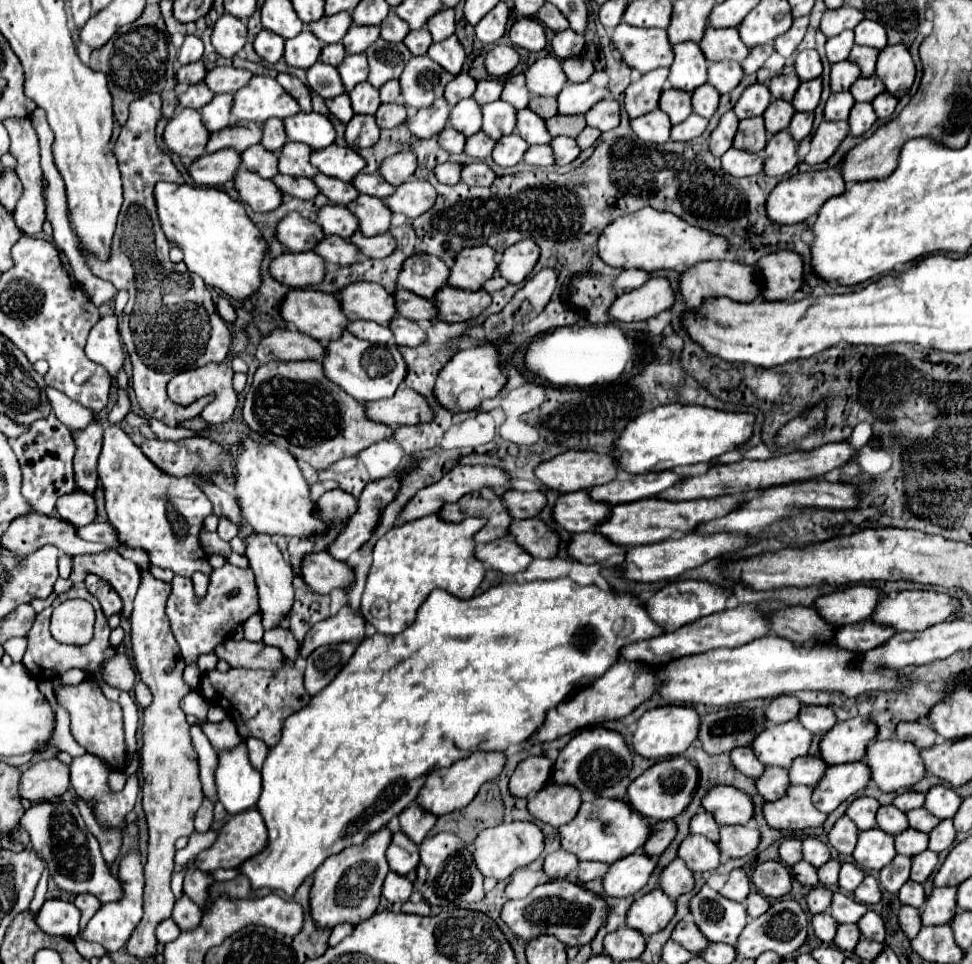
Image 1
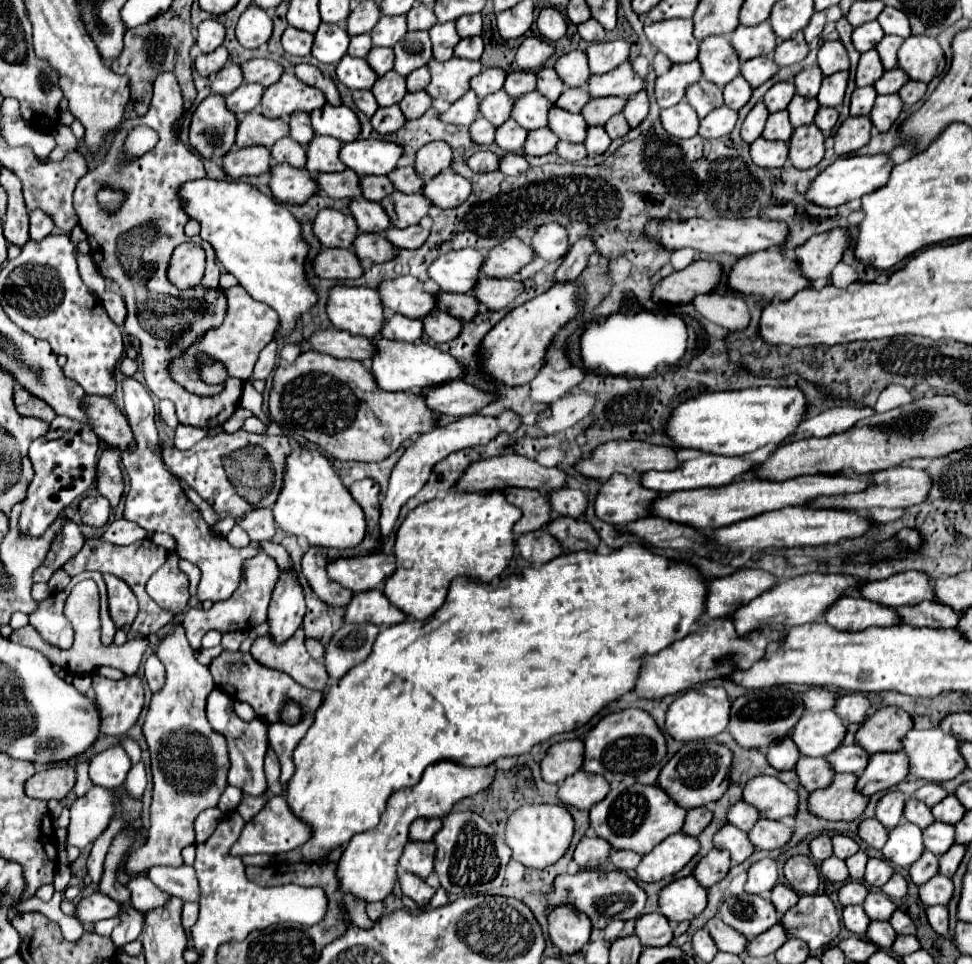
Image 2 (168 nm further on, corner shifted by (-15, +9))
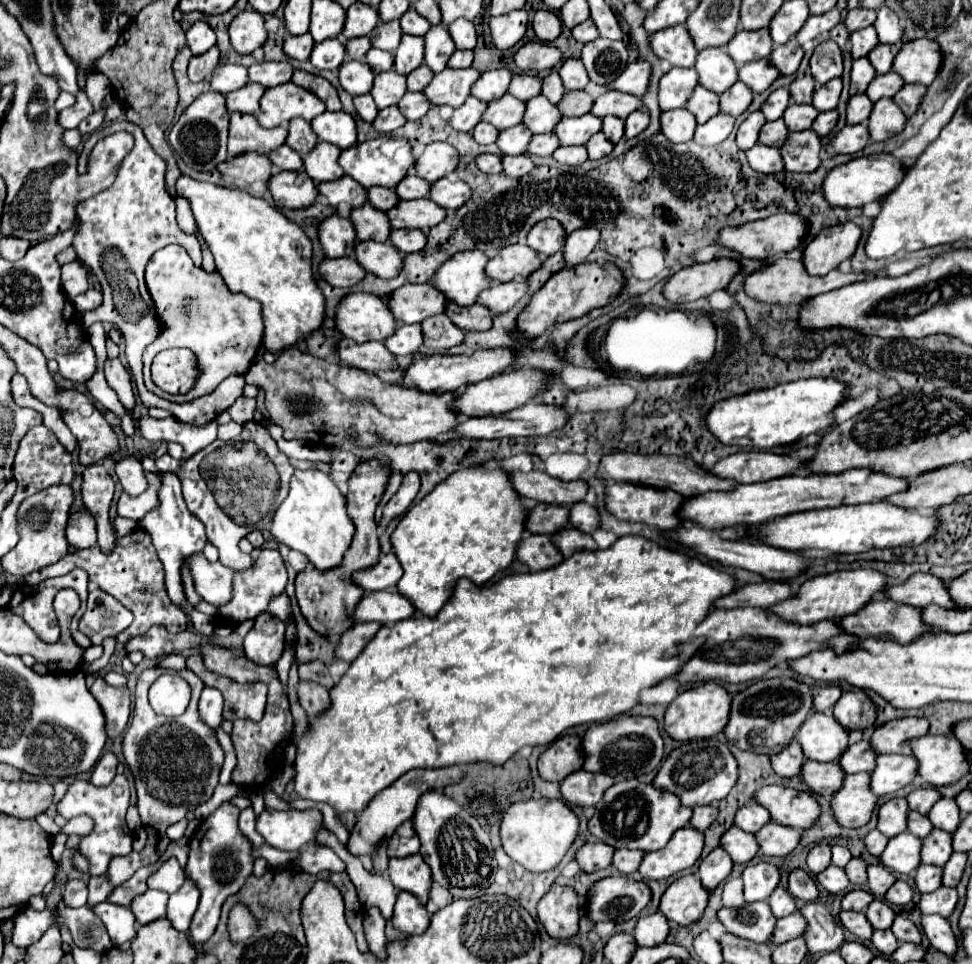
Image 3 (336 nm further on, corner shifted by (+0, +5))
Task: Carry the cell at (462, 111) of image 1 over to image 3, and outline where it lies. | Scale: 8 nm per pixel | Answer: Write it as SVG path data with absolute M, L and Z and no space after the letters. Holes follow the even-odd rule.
M505 95L489 103L483 121L495 125L497 129L509 129L513 125L519 125L523 115L525 115L525 101L519 101L513 95Z

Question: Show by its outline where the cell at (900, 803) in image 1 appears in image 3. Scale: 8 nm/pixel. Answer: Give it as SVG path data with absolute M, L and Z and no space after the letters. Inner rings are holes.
M927 787L927 789L915 789L913 793L909 793L907 801L911 811L919 811L923 815L927 815L931 811L931 807L941 799L941 793L935 787Z

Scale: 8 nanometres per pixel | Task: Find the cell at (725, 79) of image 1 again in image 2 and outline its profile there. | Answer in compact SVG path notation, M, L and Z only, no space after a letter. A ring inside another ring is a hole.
M760 55L756 59L750 59L746 63L742 63L742 69L740 69L740 75L752 85L752 87L758 87L762 85L764 81L768 81L772 75L776 75L776 65L774 61L768 57L768 55Z

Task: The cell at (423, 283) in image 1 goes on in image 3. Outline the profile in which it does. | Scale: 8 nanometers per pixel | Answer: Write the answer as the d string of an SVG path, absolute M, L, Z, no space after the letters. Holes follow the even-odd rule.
M461 251L445 261L435 273L435 287L453 303L467 307L477 301L477 295L491 287L485 275L489 257L483 251Z

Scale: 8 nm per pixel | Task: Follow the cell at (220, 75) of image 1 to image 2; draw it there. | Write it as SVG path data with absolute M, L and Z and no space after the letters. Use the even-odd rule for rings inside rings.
M250 59L240 65L244 81L246 83L260 83L264 87L270 87L276 83L282 75L282 65L272 59Z

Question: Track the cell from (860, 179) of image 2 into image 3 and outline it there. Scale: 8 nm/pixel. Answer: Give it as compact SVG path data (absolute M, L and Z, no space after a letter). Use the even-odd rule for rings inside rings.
M891 153L859 157L845 165L835 167L825 177L823 195L825 195L825 199L829 199L829 203L833 207L863 207L871 201L881 201L885 195L889 195L889 191L893 191L893 187L897 187L897 183L901 183L901 179L905 177L905 171L907 169L903 167L903 163L897 157L893 157Z

